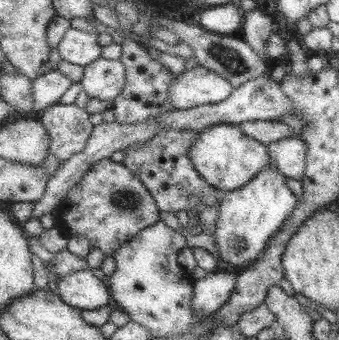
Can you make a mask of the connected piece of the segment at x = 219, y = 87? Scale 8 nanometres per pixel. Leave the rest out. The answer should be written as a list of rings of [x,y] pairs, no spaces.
[[[197,65],[173,76],[168,87],[168,102],[178,110],[210,105],[229,98],[233,89],[222,75]]]

